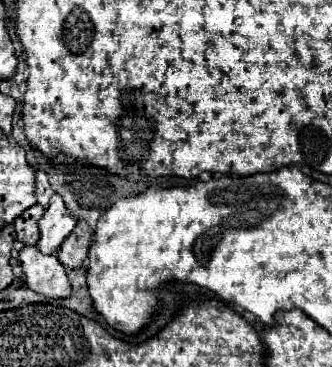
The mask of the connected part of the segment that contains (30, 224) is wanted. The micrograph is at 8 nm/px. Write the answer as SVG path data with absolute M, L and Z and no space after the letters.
M32 205L30 209L26 209L16 221L16 233L18 233L18 241L22 241L24 245L34 245L40 237L38 231L38 219L44 215L44 209L40 205Z

